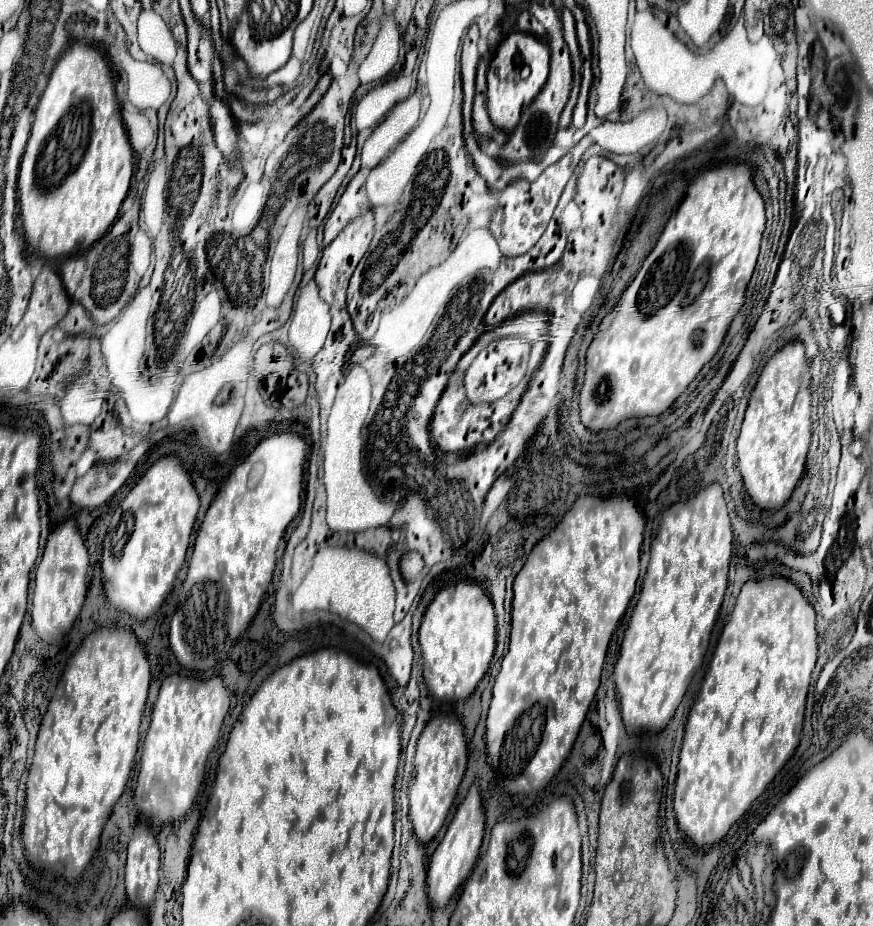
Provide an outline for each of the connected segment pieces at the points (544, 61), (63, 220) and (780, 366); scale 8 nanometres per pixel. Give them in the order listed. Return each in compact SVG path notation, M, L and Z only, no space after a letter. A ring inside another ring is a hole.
M514 32L498 46L496 56L488 70L488 114L496 128L500 128L504 132L514 130L514 126L520 120L522 108L528 106L536 98L536 94L542 90L542 86L548 78L548 64L550 64L548 46L532 34ZM524 66L530 68L530 74L522 78L520 70Z
M74 42L56 62L44 96L34 112L32 134L20 162L18 194L24 234L30 246L42 256L56 258L70 254L78 244L92 246L112 226L120 204L126 198L134 174L134 152L122 122L114 80L106 58L84 42Z
M790 342L764 366L748 400L738 436L738 468L750 498L766 510L782 508L796 488L810 446L810 364L802 342Z

